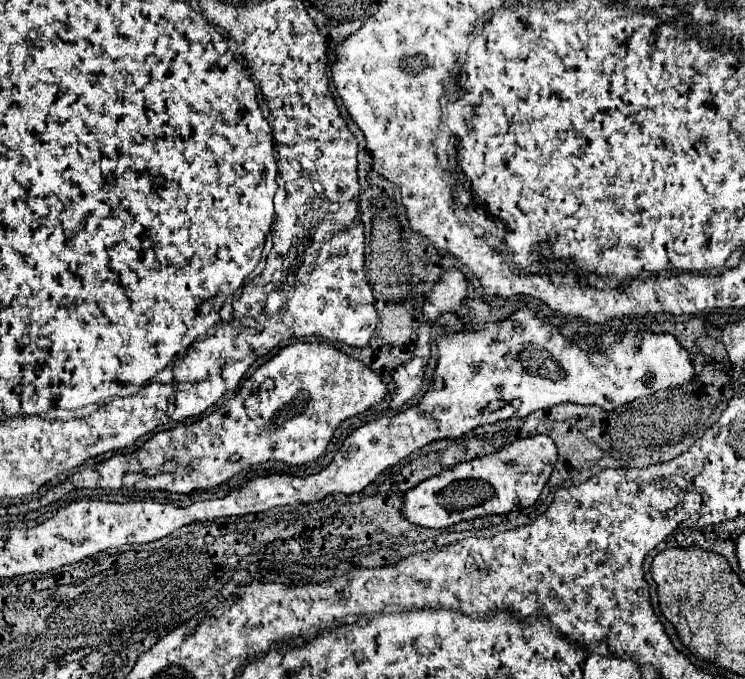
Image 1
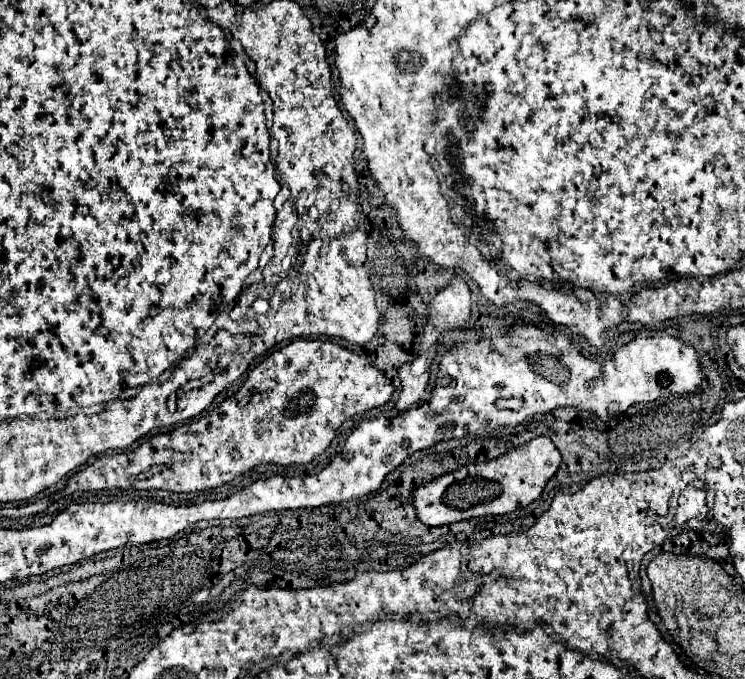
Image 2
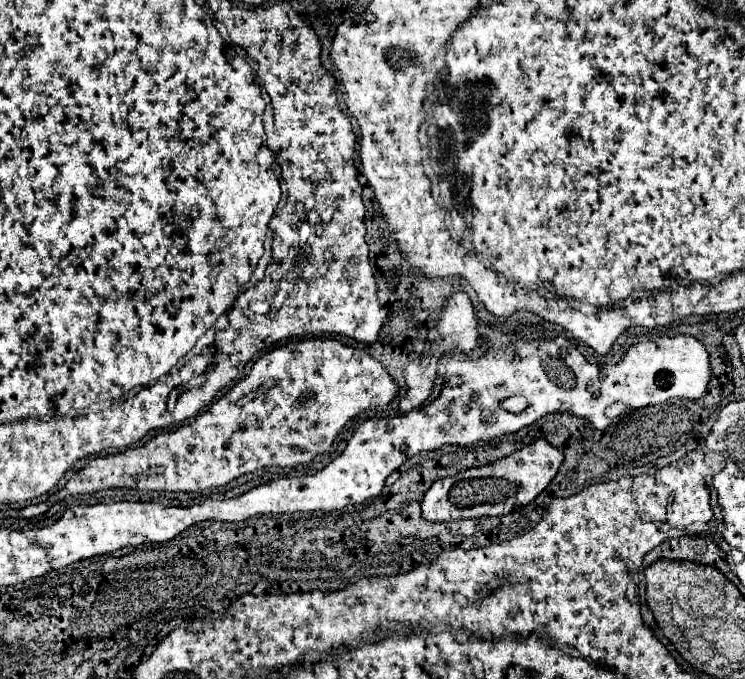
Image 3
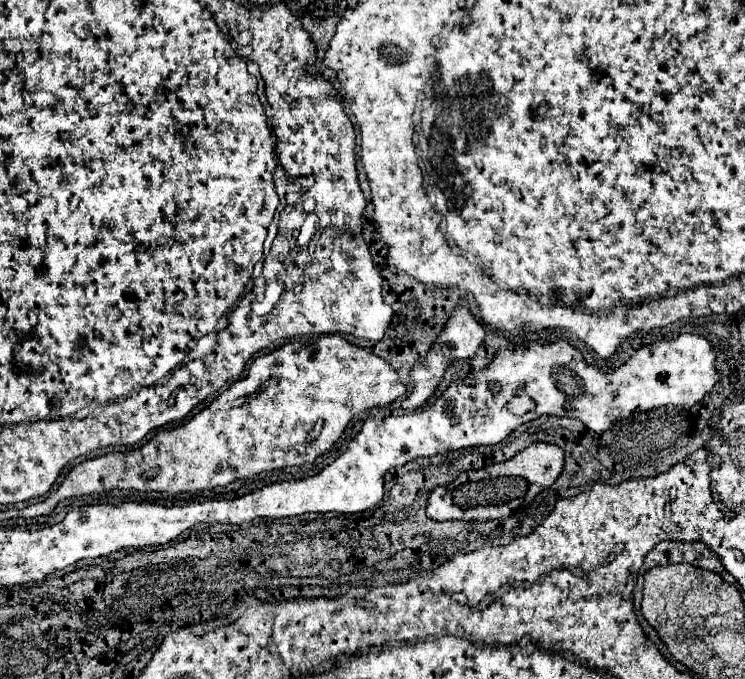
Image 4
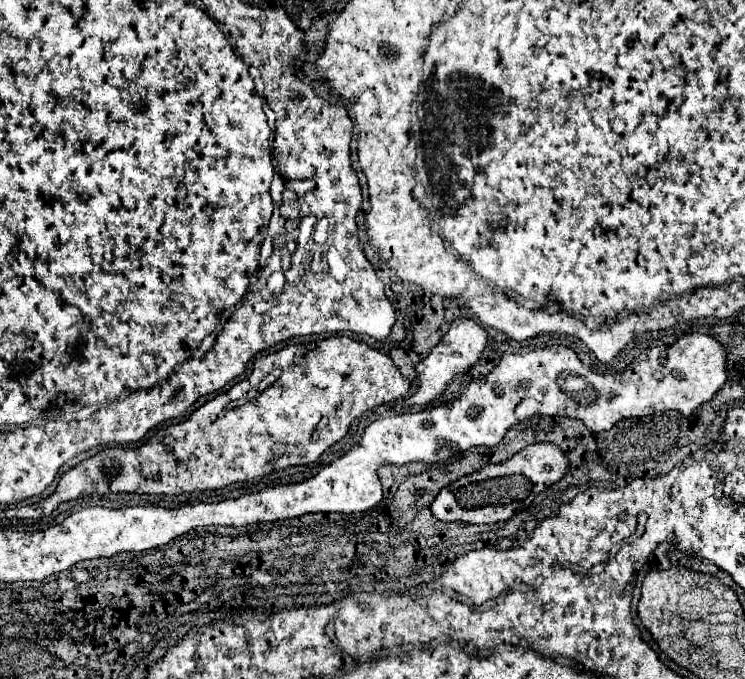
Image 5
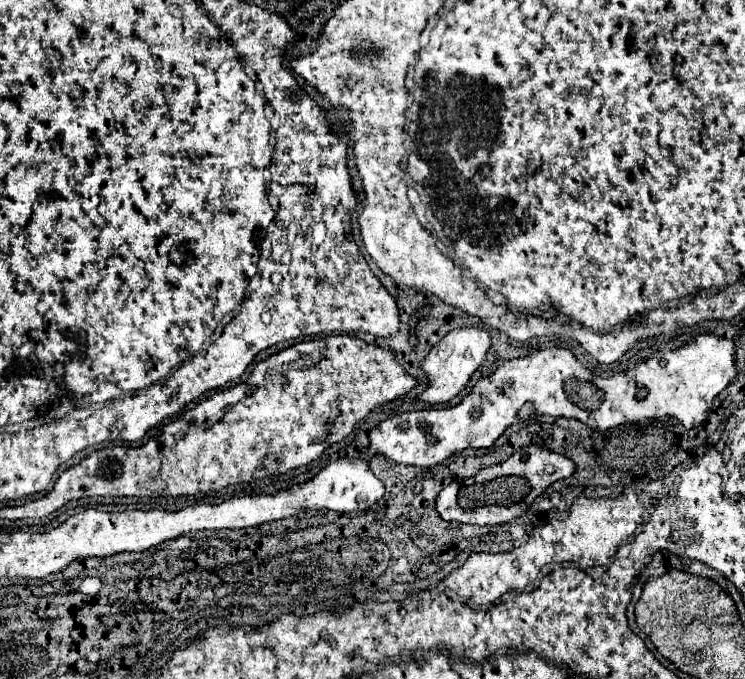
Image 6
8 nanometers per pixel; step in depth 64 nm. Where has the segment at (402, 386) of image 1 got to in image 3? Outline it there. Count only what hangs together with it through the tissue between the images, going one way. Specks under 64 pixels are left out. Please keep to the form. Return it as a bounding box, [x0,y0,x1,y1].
[400,356,440,412]

